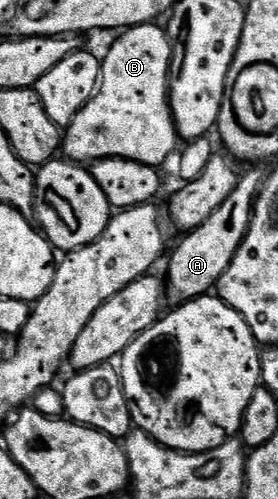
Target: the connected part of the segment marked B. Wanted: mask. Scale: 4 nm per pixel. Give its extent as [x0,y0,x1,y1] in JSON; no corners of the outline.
[63,23,179,169]

